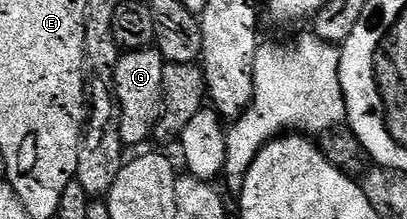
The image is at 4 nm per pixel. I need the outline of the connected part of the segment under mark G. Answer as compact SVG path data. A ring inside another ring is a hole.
M153 47L139 51L125 51L113 70L113 94L117 96L117 109L121 112L121 142L132 149L154 138L157 122L161 119L161 94L165 59Z

